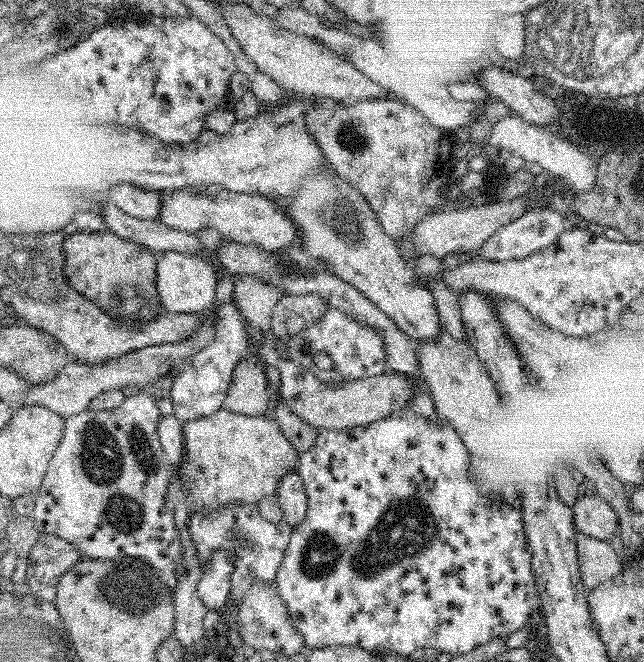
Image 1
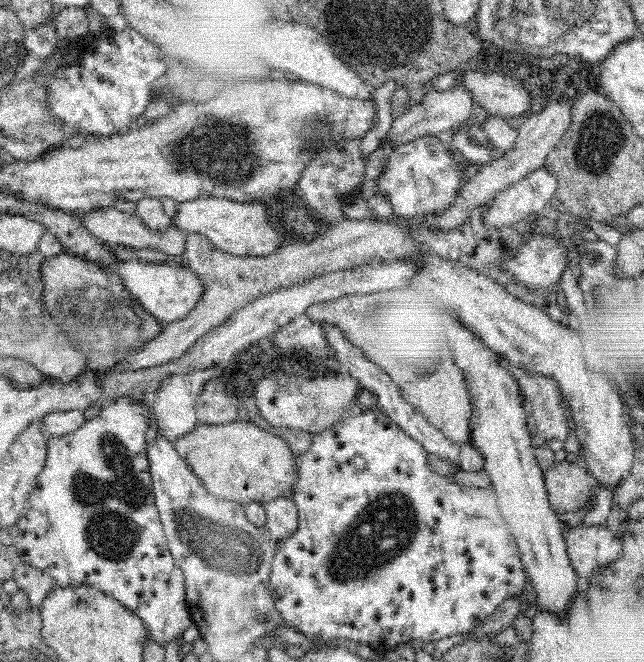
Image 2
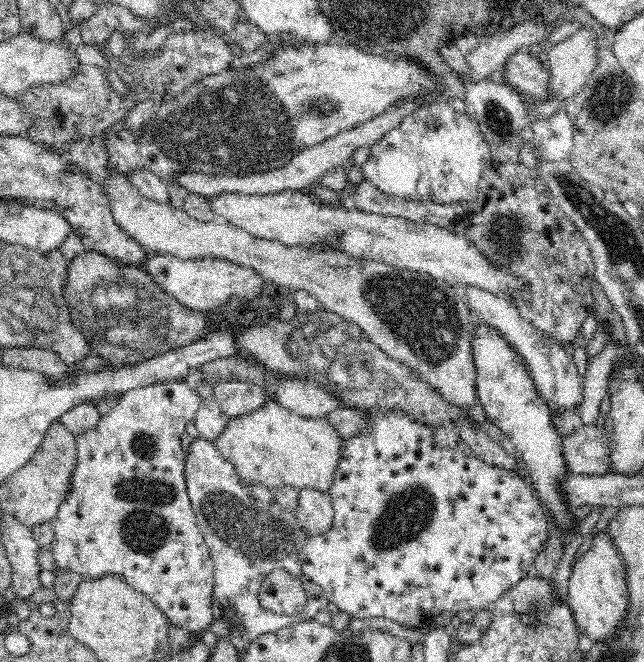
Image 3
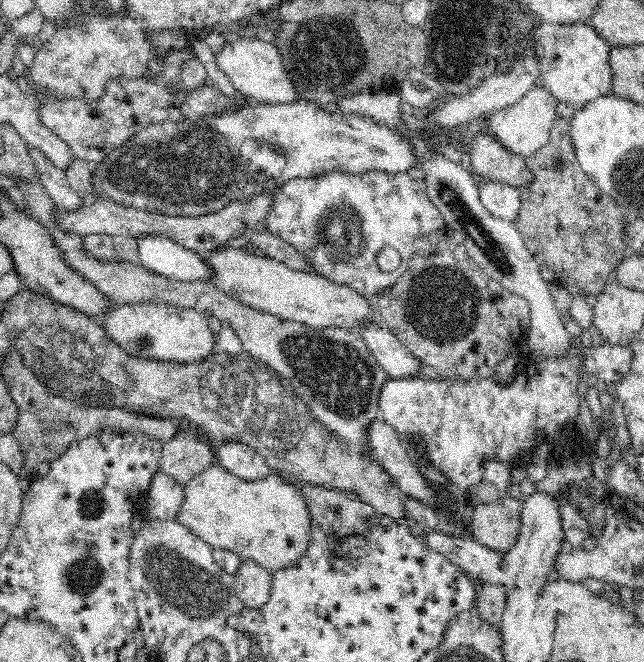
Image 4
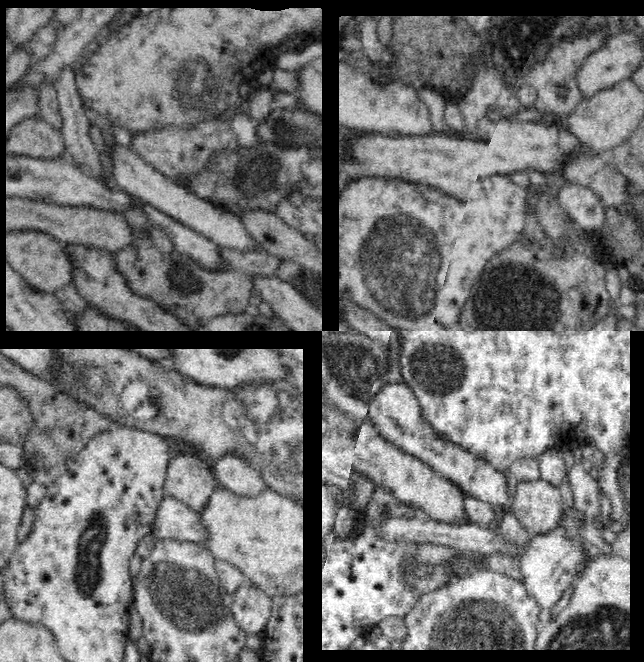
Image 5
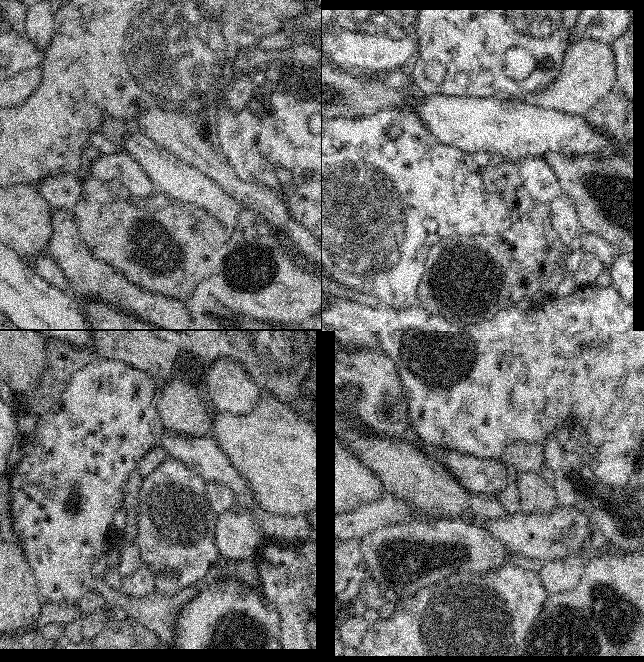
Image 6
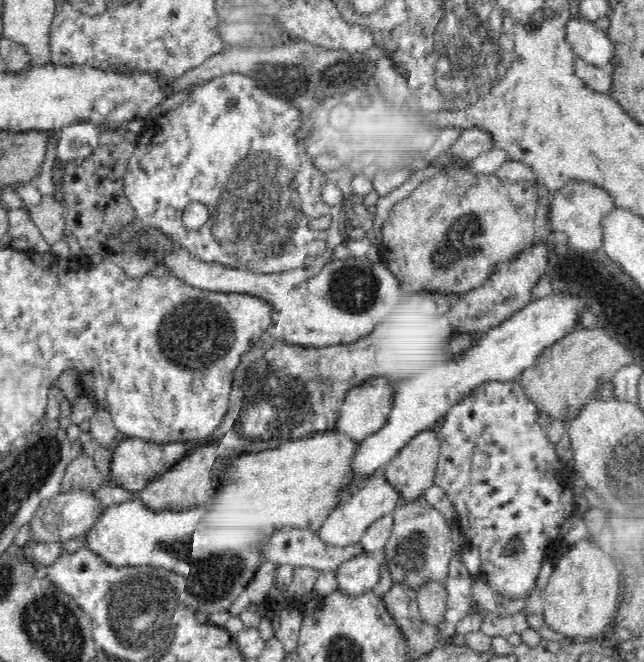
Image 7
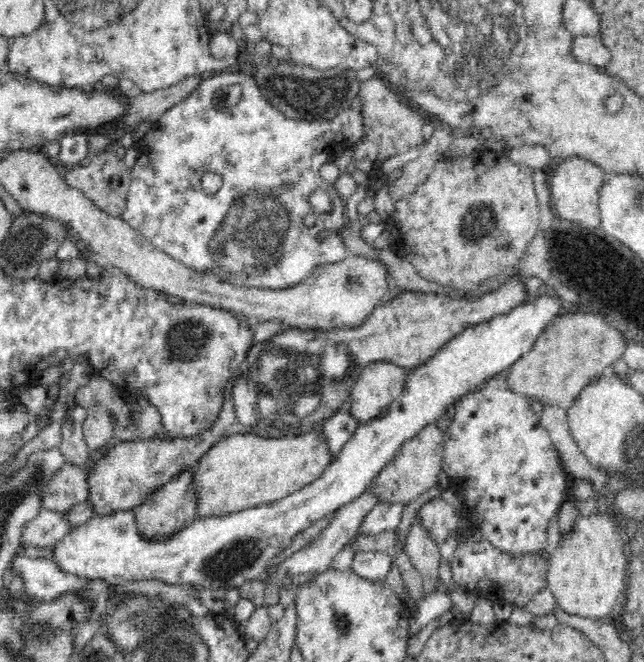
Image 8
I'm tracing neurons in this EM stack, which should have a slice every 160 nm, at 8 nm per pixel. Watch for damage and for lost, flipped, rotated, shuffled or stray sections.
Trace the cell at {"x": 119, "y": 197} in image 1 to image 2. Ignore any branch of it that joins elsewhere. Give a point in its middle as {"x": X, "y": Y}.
{"x": 124, "y": 229}

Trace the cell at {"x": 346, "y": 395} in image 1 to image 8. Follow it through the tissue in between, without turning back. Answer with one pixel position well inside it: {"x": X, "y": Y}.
{"x": 376, "y": 386}

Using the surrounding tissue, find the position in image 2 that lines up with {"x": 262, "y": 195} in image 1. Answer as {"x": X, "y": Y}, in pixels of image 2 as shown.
{"x": 216, "y": 204}

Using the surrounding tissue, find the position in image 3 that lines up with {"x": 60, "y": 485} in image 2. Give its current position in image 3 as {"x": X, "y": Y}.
{"x": 88, "y": 482}

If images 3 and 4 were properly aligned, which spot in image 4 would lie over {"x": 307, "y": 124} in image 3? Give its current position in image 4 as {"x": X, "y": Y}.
{"x": 247, "y": 178}

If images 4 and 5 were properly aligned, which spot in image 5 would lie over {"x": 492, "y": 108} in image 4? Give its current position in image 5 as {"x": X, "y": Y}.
{"x": 567, "y": 111}

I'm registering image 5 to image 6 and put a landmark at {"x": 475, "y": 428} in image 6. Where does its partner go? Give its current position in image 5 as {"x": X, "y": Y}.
{"x": 478, "y": 441}

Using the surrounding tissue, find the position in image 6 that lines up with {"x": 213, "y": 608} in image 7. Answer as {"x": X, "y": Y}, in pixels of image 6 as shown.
{"x": 391, "y": 593}

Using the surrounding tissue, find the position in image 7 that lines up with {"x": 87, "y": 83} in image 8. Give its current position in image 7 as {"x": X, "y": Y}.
{"x": 92, "y": 71}

